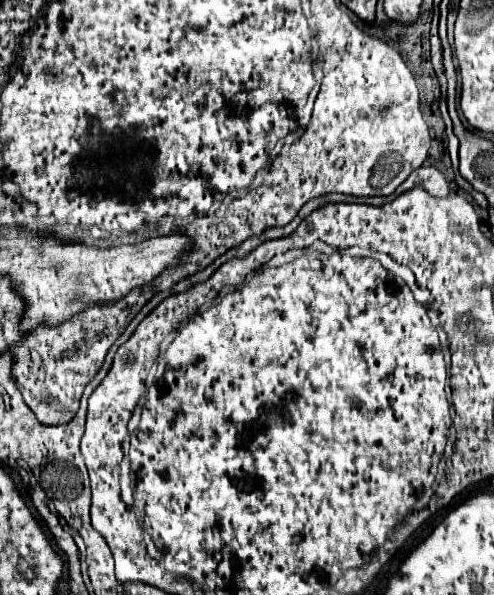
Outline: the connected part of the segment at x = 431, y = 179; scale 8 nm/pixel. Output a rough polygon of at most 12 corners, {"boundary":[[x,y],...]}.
{"boundary":[[419,167],[395,191],[401,195],[423,187],[435,197],[447,197],[449,184],[435,167]]}

